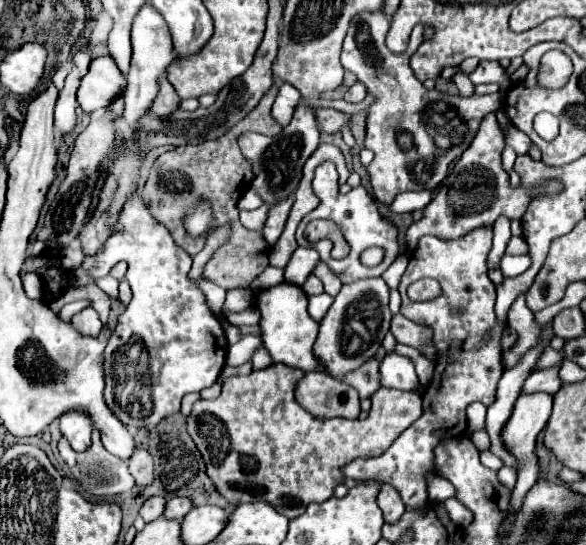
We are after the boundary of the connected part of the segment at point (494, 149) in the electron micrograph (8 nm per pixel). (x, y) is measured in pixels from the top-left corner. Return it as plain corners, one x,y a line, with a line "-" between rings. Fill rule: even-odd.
488,114
480,122
478,134
474,136
470,148
460,156
448,178
436,190
432,202
424,208
424,218
408,228
406,242
410,250
414,250
418,246
418,240
426,234
434,234
440,238
460,238
462,234
478,226
492,226
500,214
506,214
510,220
520,220
536,192
558,190
558,182
546,182
534,188
532,192
526,190
524,186
512,188
508,174
500,166
502,150
504,150
504,136
498,128
496,114

